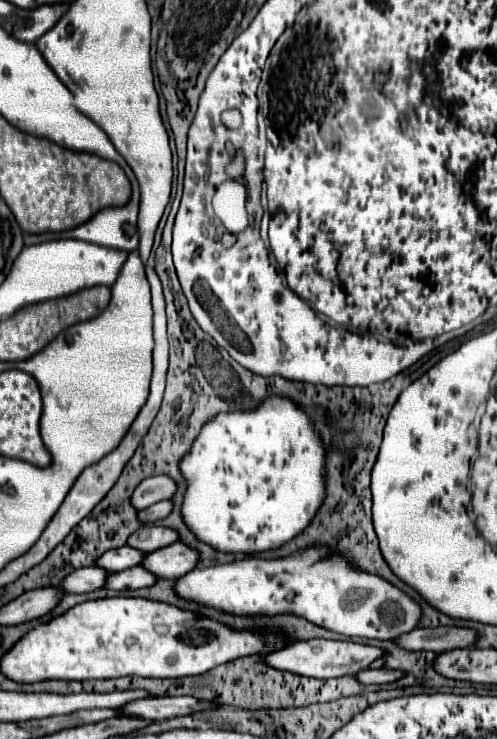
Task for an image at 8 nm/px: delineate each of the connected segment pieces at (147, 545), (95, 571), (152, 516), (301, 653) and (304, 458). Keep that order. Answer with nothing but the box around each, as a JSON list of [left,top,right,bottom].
[[128,525,178,551],[62,565,110,593],[138,499,174,523],[266,639,384,679],[180,397,324,553]]

